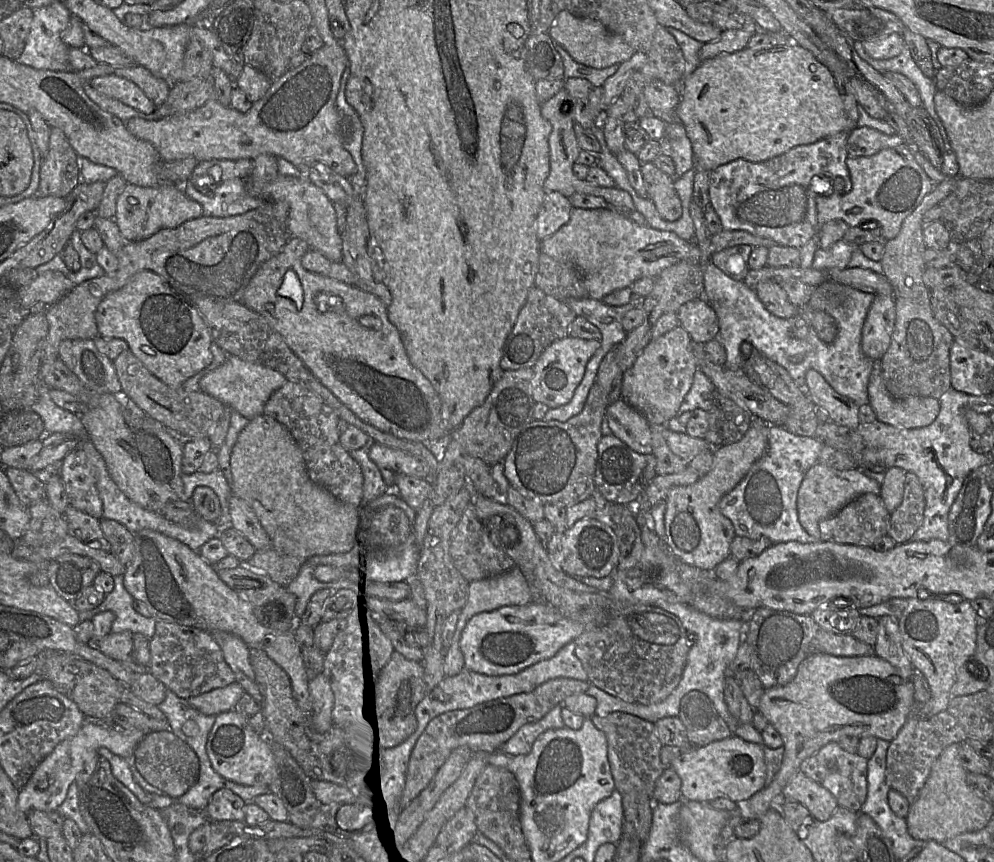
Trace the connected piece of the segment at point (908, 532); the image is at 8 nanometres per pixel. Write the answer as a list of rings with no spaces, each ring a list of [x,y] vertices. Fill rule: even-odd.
[[[907,472],[903,500],[899,507],[890,513],[887,535],[897,545],[908,543],[923,523],[926,500],[919,478]]]

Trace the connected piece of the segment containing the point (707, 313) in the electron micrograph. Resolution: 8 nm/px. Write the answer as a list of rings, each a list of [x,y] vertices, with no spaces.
[[[704,298],[688,301],[680,306],[676,315],[679,325],[695,343],[705,344],[716,338],[718,318]]]

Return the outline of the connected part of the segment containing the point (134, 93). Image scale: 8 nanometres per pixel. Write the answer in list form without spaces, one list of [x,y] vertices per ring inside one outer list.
[[[115,74],[97,76],[89,83],[98,92],[117,99],[140,112],[149,114],[157,108],[138,85],[124,77]]]

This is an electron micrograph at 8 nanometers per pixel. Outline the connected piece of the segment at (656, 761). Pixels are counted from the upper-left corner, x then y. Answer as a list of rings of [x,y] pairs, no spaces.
[[[612,712],[606,716],[594,714],[591,720],[598,729],[606,734],[615,789],[621,795],[632,791],[652,795],[655,783],[665,768],[660,759],[660,749],[663,745],[657,736],[655,725],[625,712]]]

